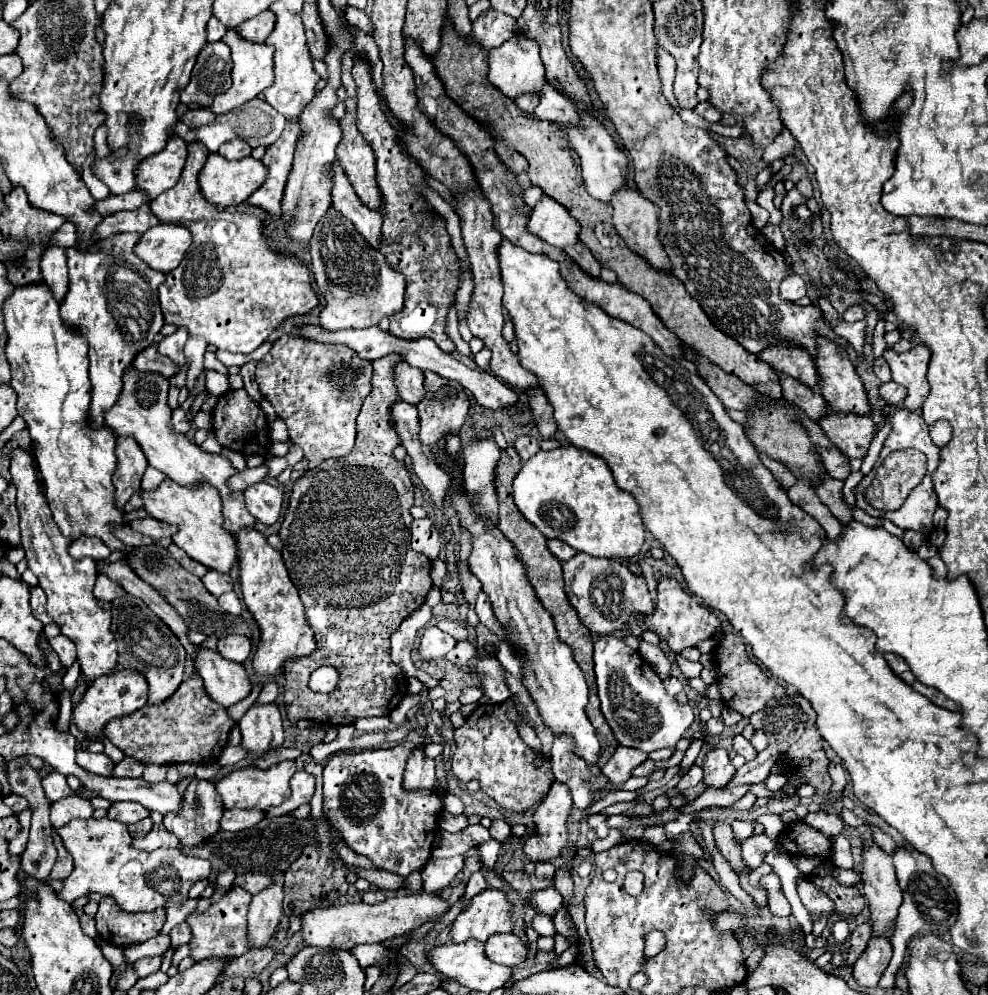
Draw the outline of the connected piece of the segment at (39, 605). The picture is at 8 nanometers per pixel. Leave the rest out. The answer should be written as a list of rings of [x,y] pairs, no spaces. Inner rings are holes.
[[[33,586],[31,588],[31,608],[33,608],[33,614],[43,622],[43,624],[49,624],[51,618],[47,616],[47,610],[45,610],[45,592],[41,586]]]

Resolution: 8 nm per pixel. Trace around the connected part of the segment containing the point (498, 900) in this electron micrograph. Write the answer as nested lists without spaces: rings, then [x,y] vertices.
[[[483,890],[477,896],[471,898],[471,904],[461,910],[461,914],[451,924],[451,940],[453,942],[465,942],[467,938],[475,938],[485,942],[487,936],[497,932],[511,932],[513,922],[509,918],[509,902],[505,900],[505,894],[501,890]]]

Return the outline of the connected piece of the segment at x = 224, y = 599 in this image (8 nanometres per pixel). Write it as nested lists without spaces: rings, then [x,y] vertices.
[[[235,592],[223,594],[223,596],[219,598],[219,604],[221,604],[221,608],[223,608],[227,614],[231,614],[231,616],[239,616],[239,614],[241,614],[241,602],[239,602],[239,598],[235,596]]]

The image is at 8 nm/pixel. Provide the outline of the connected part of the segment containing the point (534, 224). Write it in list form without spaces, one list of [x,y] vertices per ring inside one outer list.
[[[547,194],[535,204],[527,230],[557,248],[575,244],[579,232],[577,220],[573,220],[569,210]]]

